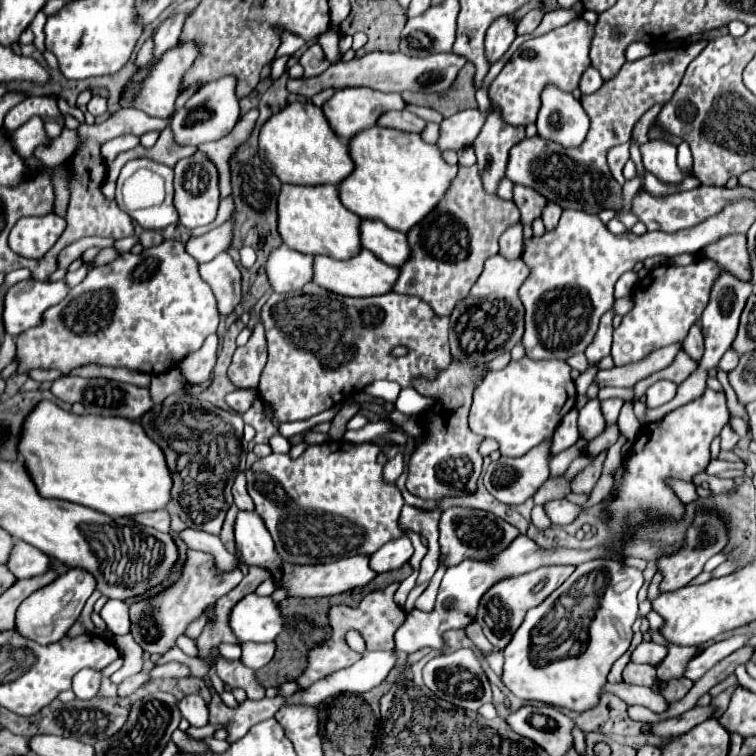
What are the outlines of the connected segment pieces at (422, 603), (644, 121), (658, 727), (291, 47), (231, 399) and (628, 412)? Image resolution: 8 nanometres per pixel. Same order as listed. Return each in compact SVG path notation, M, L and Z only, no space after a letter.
M439 563L439 569L437 569L436 573L433 575L427 589L425 589L425 591L421 594L421 597L417 599L415 609L419 609L419 611L427 611L427 613L433 609L439 590L439 581L441 581L441 577L443 577L445 572L445 565L443 565L443 563Z
M653 105L653 107L641 117L641 121L635 125L635 131L632 132L631 141L636 141L639 145L642 145L649 140L647 137L647 129L649 129L651 121L655 119L655 115L657 115L659 111L661 111L661 105Z
M709 703L705 707L701 705L695 705L693 709L685 711L683 715L679 717L673 717L673 719L667 719L667 721L661 721L661 723L655 723L653 725L653 733L657 737L673 737L673 735L683 735L687 733L689 729L693 729L695 725L703 723L705 719L713 717L715 715L715 707Z
M283 33L281 35L281 45L279 45L279 49L277 49L277 57L279 55L293 55L295 51L299 51L301 47L303 47L305 43L299 39L299 37L295 37L295 35L291 35L291 33Z
M235 389L233 393L229 393L227 397L225 397L225 401L227 401L227 405L233 409L233 411L237 411L237 413L245 413L251 405L253 405L253 401L259 397L259 391L257 389Z
M627 401L625 405L623 405L623 409L621 409L621 415L619 415L619 431L627 437L627 441L631 441L631 443L635 443L635 437L639 435L639 421L637 421L637 417L633 415L633 405Z

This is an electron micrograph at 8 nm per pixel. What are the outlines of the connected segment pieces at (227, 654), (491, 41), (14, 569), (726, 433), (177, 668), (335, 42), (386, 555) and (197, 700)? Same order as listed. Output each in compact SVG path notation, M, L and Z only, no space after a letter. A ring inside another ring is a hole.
M223 643L223 645L219 645L219 653L225 659L239 659L241 657L241 647L233 645L233 643Z
M499 17L485 35L485 57L487 61L493 65L495 61L499 61L507 49L511 47L511 43L515 41L517 33L515 33L515 25L509 17Z
M15 541L15 549L11 549L11 559L7 561L7 567L17 579L27 579L45 573L49 569L49 557L29 543Z
M729 422L725 424L720 434L720 438L721 438L720 442L721 451L731 451L740 440L740 437L730 427Z
M170 661L165 664L157 664L150 672L150 678L182 678L190 674L190 670L185 665L176 662Z
M329 29L329 31L327 31L327 33L323 33L323 35L319 35L317 43L323 47L325 57L327 57L327 61L329 61L331 65L333 65L333 63L337 63L337 61L341 61L339 39L337 39L337 35L335 35L335 31L333 31L333 29Z
M405 535L405 537L389 541L381 549L377 549L377 553L371 553L369 565L371 569L375 569L375 573L385 573L385 571L399 569L403 563L411 559L411 555L413 555L413 545L409 537Z
M187 695L179 701L181 715L193 725L193 727L205 727L209 723L209 711L205 701L199 695Z

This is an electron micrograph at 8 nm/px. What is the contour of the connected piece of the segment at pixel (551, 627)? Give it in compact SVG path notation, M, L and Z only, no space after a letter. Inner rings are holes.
M593 559L581 563L557 591L553 591L539 607L527 613L523 625L505 647L505 667L501 675L505 687L525 701L541 701L555 707L567 707L571 711L591 709L599 701L601 687L607 681L611 665L631 645L631 625L639 615L637 593L643 583L645 579L641 571L623 567L615 559Z

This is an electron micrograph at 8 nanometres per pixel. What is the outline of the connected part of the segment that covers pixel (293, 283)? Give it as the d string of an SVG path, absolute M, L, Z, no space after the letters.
M279 245L269 253L265 273L275 293L297 291L313 279L313 257L297 253L287 245Z

